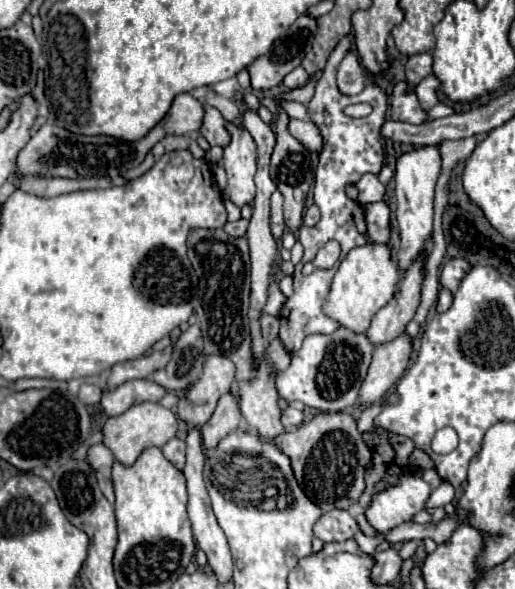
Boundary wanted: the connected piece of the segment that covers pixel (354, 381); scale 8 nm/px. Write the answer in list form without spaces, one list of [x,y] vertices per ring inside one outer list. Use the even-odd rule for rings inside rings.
[[[344,326],[332,334],[310,334],[304,338],[300,352],[292,356],[290,366],[276,378],[280,398],[286,402],[302,402],[320,412],[340,412],[358,402],[364,374],[372,362],[374,346],[366,334],[356,334]]]

